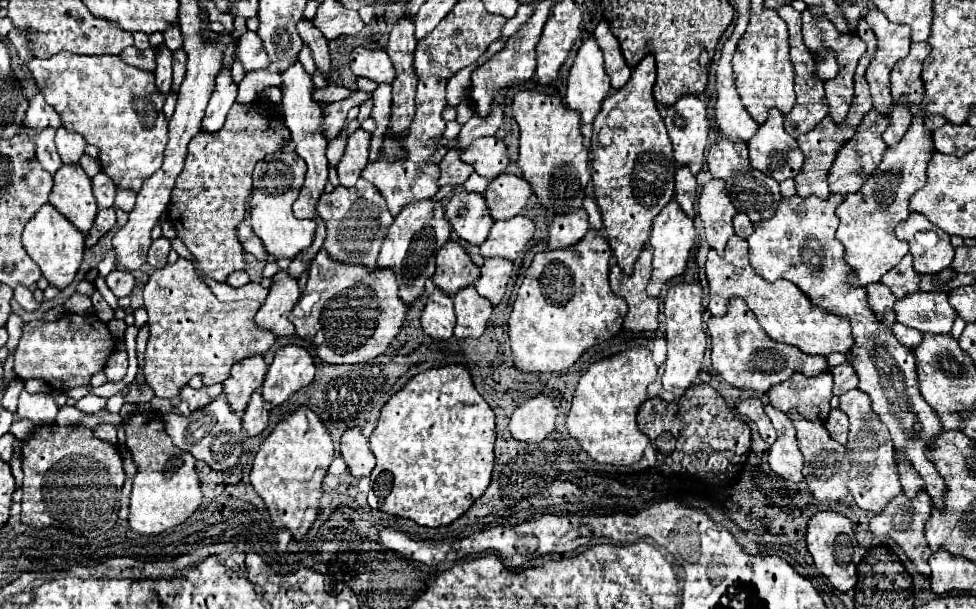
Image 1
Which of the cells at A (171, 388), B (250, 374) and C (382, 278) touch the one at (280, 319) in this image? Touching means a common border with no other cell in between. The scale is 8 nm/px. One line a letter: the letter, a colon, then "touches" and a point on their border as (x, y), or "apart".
A: touches (259, 325)
B: apart
C: touches (289, 313)

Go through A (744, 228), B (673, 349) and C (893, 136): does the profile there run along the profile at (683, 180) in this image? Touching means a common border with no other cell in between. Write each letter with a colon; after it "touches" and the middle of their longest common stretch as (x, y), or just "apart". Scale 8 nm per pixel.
A: apart
B: apart
C: apart

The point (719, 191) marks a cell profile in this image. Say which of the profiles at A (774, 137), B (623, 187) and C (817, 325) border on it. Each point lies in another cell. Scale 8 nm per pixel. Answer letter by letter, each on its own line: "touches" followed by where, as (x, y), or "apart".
A: apart
B: apart
C: touches (725, 246)

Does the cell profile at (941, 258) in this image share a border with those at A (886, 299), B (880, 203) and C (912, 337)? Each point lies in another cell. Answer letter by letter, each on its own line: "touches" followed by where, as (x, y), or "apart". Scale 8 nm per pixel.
A: apart
B: touches (900, 238)
C: apart

